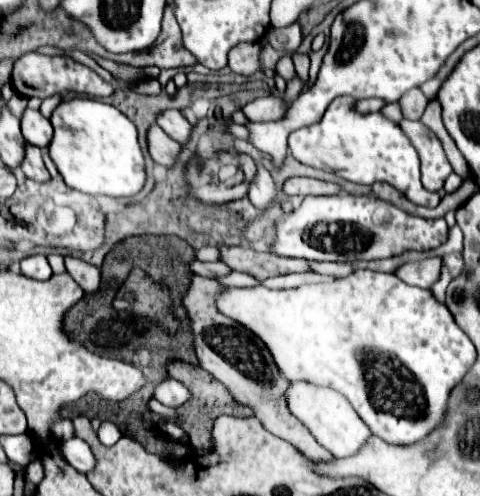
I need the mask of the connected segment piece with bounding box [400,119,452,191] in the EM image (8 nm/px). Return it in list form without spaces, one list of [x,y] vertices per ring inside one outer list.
[[[402,119],[400,121],[400,129],[408,135],[408,139],[414,145],[414,149],[420,155],[422,185],[428,191],[440,191],[444,181],[446,181],[446,177],[452,173],[452,167],[450,167],[450,163],[448,163],[448,159],[444,155],[442,143],[420,121]]]

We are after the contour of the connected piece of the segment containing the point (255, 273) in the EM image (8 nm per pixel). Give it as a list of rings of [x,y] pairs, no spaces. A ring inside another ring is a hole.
[[[218,247],[220,261],[226,263],[232,271],[242,271],[252,275],[258,281],[264,281],[272,275],[284,275],[294,271],[308,271],[308,261],[302,259],[288,259],[278,257],[272,253],[258,253],[252,249],[240,249],[240,247]]]

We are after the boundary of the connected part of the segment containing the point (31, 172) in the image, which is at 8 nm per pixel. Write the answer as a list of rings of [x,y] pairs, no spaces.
[[[26,143],[26,153],[24,153],[24,161],[22,161],[20,169],[24,171],[26,177],[30,177],[34,181],[44,183],[44,181],[50,179],[50,173],[44,167],[44,161],[42,161],[42,155],[40,155],[40,147],[34,147],[30,143]]]

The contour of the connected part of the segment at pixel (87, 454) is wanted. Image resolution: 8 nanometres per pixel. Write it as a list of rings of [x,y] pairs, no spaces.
[[[72,437],[72,439],[66,439],[60,443],[60,451],[64,451],[64,459],[80,473],[88,473],[92,467],[94,467],[94,455],[90,451],[90,447],[78,439],[78,437]]]

